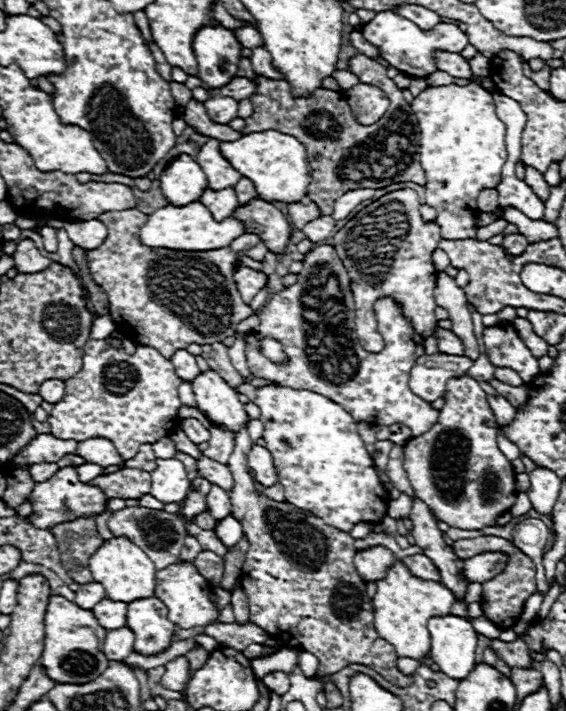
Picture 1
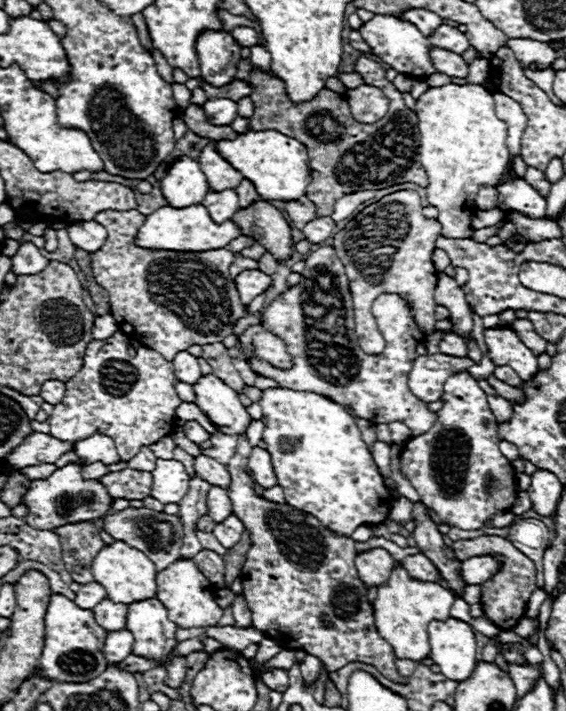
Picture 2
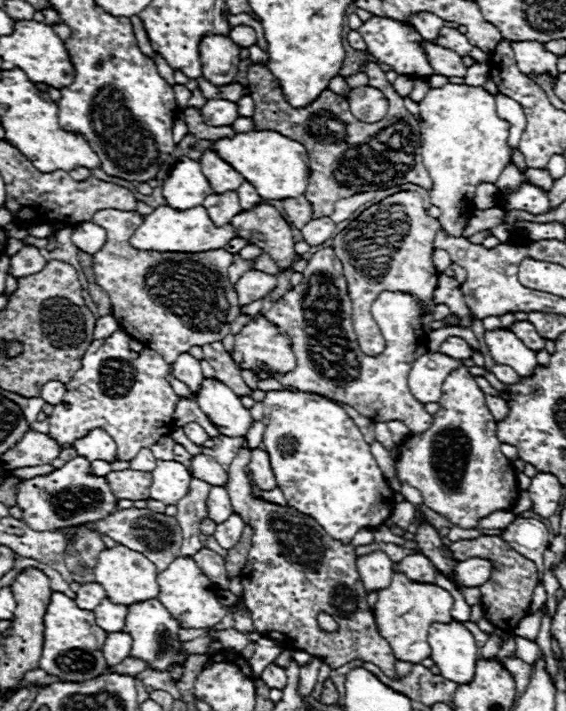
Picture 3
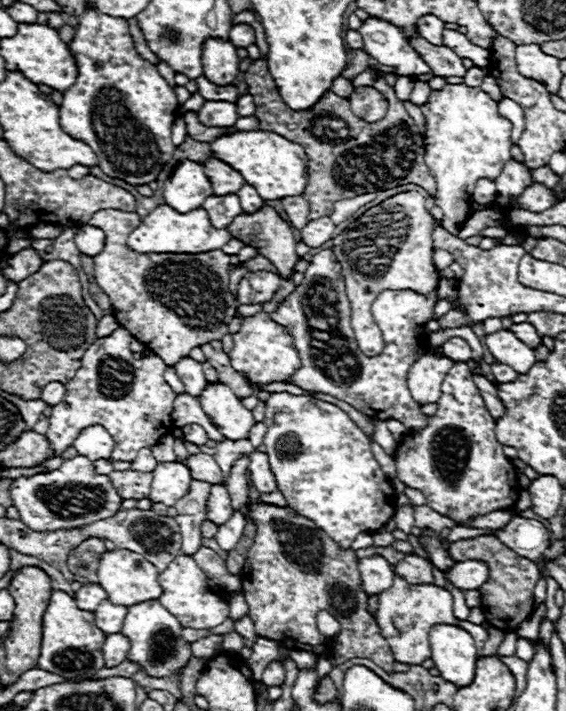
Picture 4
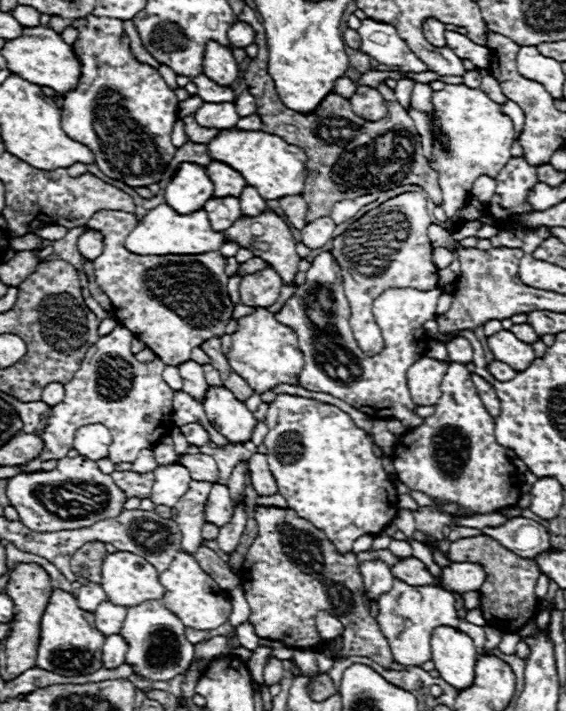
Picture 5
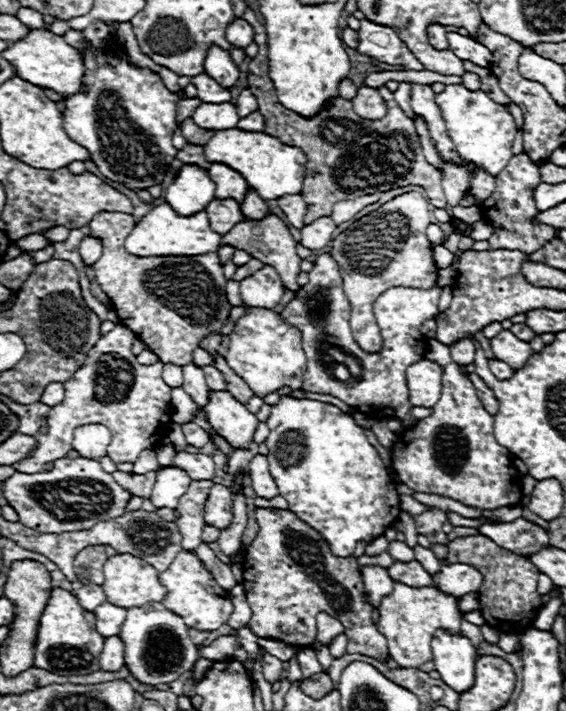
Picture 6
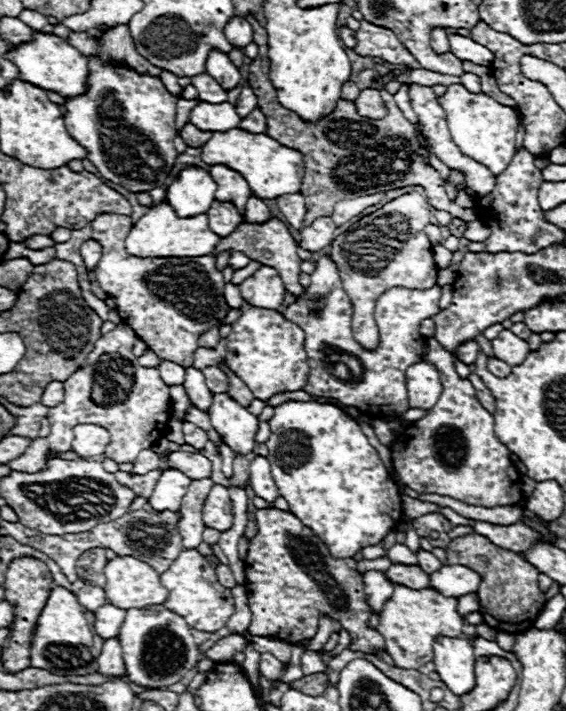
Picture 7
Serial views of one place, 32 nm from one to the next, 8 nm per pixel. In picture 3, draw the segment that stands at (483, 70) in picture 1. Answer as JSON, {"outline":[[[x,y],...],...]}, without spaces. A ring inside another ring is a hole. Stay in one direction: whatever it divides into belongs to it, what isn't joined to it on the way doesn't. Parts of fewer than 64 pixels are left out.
{"outline":[[[474,62],[470,68],[468,68],[468,74],[464,76],[464,82],[466,84],[484,84],[486,78],[488,78],[488,64],[480,64],[480,62]]]}

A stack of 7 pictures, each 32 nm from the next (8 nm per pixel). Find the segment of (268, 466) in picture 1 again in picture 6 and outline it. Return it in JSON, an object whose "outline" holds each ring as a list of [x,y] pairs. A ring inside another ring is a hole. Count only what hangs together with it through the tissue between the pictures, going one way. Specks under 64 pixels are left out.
{"outline":[[[256,454],[252,460],[250,460],[250,466],[248,466],[248,474],[250,474],[250,480],[252,480],[252,488],[256,492],[256,496],[262,496],[262,498],[274,498],[278,496],[278,486],[268,470],[268,460],[266,456],[262,454]]]}

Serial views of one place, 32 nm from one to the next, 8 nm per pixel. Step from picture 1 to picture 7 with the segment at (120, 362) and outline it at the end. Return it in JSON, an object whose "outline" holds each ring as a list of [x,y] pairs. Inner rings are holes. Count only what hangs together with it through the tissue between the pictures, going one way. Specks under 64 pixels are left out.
{"outline":[[[118,324],[98,340],[82,368],[64,382],[62,404],[48,410],[50,434],[46,438],[36,438],[22,458],[10,462],[8,466],[12,470],[38,472],[50,458],[68,452],[72,448],[72,430],[76,424],[106,426],[110,432],[110,444],[106,446],[104,458],[118,464],[134,462],[140,450],[152,448],[166,436],[170,420],[170,388],[160,378],[160,366],[146,368],[136,362],[138,358],[132,354],[136,340],[136,332],[126,324]]]}

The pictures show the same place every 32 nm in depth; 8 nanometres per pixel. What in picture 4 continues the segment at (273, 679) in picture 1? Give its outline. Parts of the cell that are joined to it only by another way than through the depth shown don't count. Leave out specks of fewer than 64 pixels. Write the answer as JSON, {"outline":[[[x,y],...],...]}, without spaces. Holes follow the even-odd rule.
{"outline":[[[270,662],[262,674],[262,682],[266,686],[282,686],[286,680],[286,674],[284,674],[284,666],[278,664],[278,662]]]}

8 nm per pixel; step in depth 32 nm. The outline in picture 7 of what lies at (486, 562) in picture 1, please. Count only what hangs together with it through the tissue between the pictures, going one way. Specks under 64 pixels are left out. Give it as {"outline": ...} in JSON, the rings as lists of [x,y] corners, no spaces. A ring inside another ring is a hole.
{"outline":[[[454,564],[454,566],[442,566],[438,572],[430,574],[430,588],[438,588],[438,592],[446,596],[460,598],[464,594],[476,592],[480,586],[480,574],[474,572],[468,566]]]}

